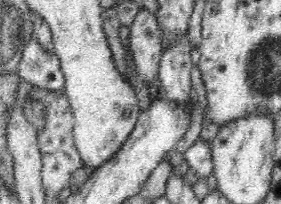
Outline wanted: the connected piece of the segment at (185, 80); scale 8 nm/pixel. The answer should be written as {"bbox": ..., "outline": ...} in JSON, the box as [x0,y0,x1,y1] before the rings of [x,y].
{"bbox":[158,36,191,103],"outline":[[[185,36],[171,43],[160,58],[158,68],[159,85],[165,90],[165,97],[175,103],[186,103],[191,97],[191,44]]]}

